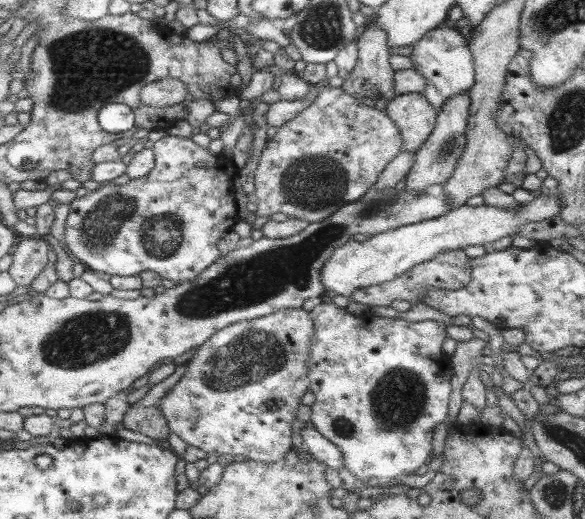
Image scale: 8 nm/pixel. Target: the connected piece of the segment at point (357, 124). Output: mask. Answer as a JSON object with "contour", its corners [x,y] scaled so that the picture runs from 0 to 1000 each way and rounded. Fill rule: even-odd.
{"contour":[[[556,160],[556,170],[549,170],[542,189],[535,195],[532,204],[526,204],[521,212],[516,212],[503,229],[497,229],[491,239],[485,239],[475,249],[470,262],[456,272],[456,279],[448,291],[443,318],[436,329],[436,374],[441,380],[441,401],[438,407],[438,418],[456,418],[465,412],[484,410],[492,420],[511,420],[511,424],[521,424],[521,428],[538,430],[556,424],[573,414],[576,405],[583,405],[593,391],[612,387],[614,382],[622,380],[632,362],[641,358],[648,347],[655,329],[662,324],[662,318],[668,310],[687,295],[691,279],[691,266],[687,250],[679,243],[679,237],[667,225],[667,220],[660,210],[644,212],[638,204],[631,206],[627,200],[621,200],[614,191],[602,181],[586,173],[581,164],[573,160]]]}

